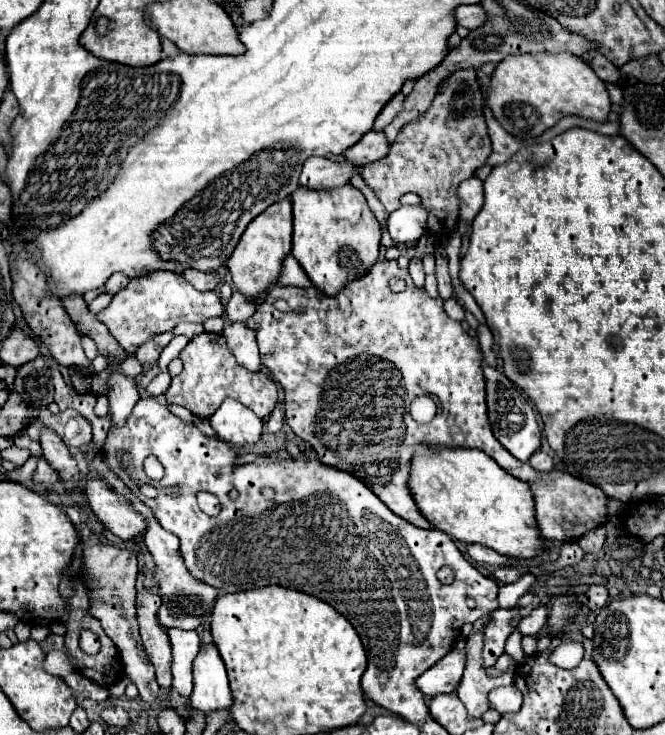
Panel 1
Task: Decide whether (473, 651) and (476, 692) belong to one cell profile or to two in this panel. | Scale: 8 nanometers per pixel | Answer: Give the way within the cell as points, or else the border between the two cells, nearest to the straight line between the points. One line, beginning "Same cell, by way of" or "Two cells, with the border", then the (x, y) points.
Same cell, by way of (469, 682)

